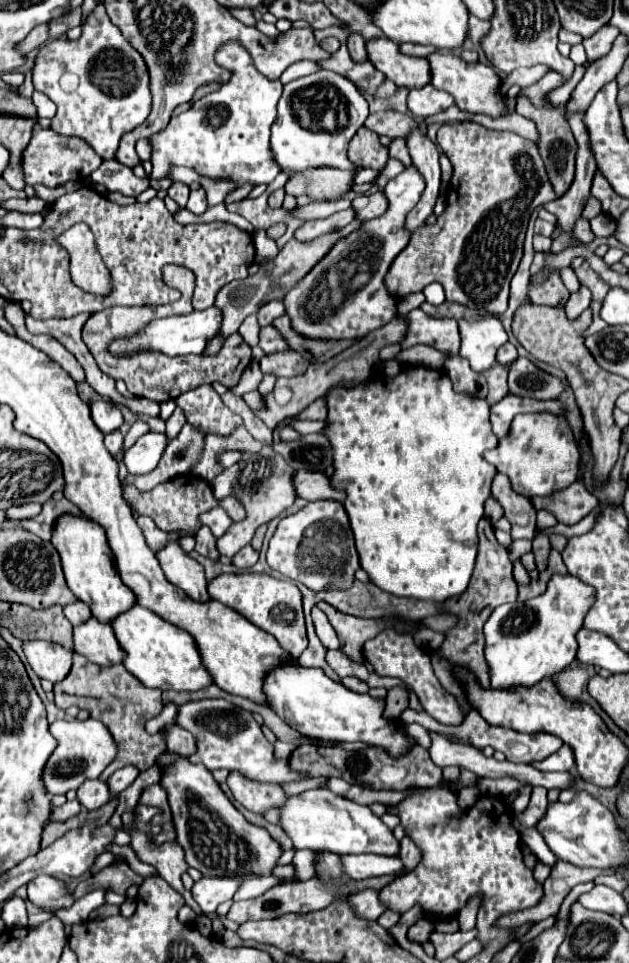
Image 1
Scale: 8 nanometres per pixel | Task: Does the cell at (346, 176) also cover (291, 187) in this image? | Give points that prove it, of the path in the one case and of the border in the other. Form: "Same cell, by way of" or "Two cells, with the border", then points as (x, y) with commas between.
Same cell, by way of (319, 183)

